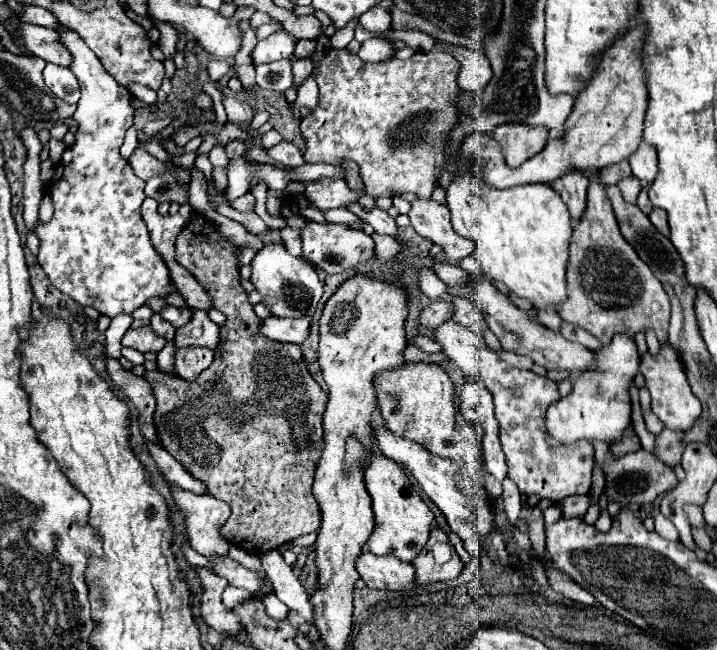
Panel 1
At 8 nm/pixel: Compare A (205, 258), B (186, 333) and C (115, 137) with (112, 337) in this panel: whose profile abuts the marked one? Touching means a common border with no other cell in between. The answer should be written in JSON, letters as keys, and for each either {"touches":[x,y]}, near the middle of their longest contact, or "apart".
{"A":"apart","B":"apart","C":{"touches":[121,313]}}

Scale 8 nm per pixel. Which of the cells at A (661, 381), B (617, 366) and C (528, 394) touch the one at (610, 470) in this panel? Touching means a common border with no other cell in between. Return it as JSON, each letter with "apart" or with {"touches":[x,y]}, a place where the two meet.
{"A":"apart","B":{"touches":[600,440]},"C":{"touches":[593,452]}}

